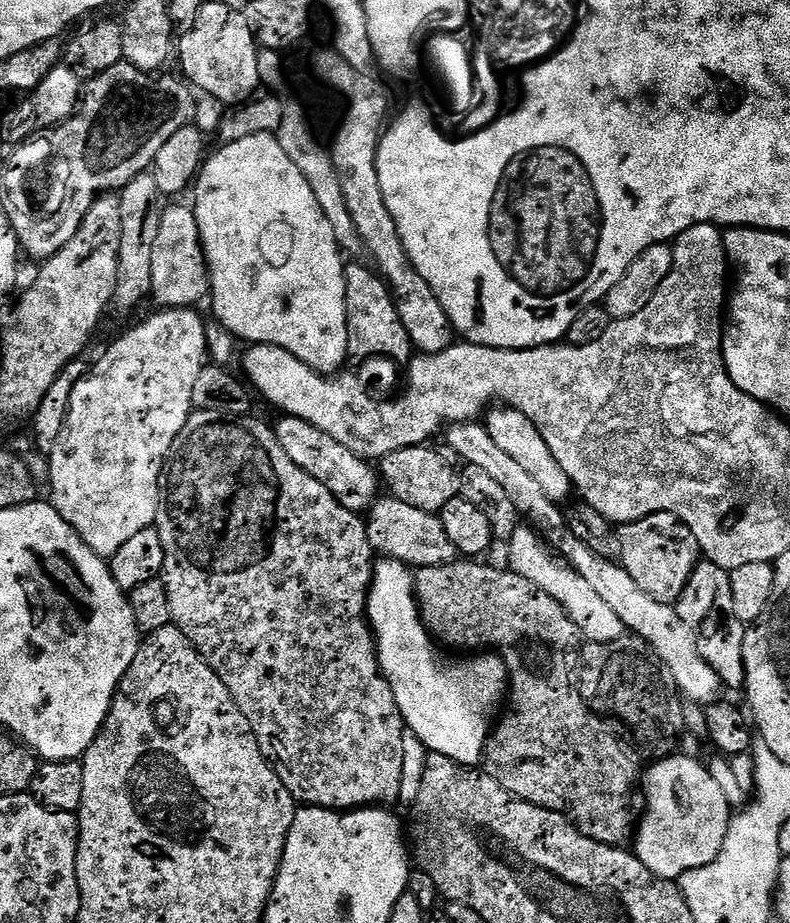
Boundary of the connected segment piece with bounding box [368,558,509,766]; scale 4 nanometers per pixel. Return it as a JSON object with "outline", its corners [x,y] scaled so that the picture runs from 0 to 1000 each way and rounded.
{"outline":[[[481,605],[475,608],[471,634],[466,640],[466,675],[471,678],[471,688],[476,690],[476,711],[481,714],[481,727],[499,748],[499,756],[504,761],[504,769],[515,792],[524,794],[543,815],[565,817],[565,821],[577,828],[606,829],[613,808],[625,788],[628,766],[637,758],[639,762],[644,749],[643,724],[638,720],[637,713],[632,709],[568,709],[558,704],[553,694],[547,692],[547,686],[537,676],[537,671],[532,668],[523,616],[504,607]]]}

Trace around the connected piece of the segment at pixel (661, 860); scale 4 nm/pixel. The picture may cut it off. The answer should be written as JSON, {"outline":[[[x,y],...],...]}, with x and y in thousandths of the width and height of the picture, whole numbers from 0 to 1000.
{"outline":[[[852,817],[844,819],[841,823],[829,824],[824,830],[825,833],[813,841],[813,858],[815,854],[815,889],[809,889],[808,900],[803,906],[803,926],[811,932],[818,938],[818,943],[823,943],[830,949],[835,949],[839,953],[859,954],[861,950],[868,948],[873,943],[887,940],[889,938],[899,938],[899,934],[904,934],[904,930],[909,930],[909,925],[914,921],[914,912],[919,912],[919,899],[923,891],[927,889],[929,880],[923,875],[919,869],[919,860],[914,860],[914,855],[909,853],[909,847],[904,847],[904,843],[899,839],[899,834],[890,827],[885,828],[885,822],[865,817]]]}

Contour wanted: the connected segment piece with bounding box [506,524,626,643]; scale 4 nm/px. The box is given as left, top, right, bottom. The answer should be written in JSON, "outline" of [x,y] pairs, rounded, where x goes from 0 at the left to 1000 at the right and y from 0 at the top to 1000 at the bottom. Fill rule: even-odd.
{"outline":[[[658,568],[648,579],[648,583],[641,587],[643,594],[644,619],[675,631],[676,635],[690,639],[708,655],[718,663],[718,667],[727,674],[735,690],[746,697],[780,694],[792,687],[790,675],[782,665],[777,664],[771,655],[748,637],[747,631],[710,608],[704,609],[684,592],[680,581],[673,576],[672,571]],[[673,574],[673,575],[672,575]]]}

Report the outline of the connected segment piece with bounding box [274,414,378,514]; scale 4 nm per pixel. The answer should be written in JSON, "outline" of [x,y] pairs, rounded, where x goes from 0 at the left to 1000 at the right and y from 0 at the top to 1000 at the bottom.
{"outline":[[[363,449],[353,452],[356,455],[347,459],[347,467],[352,479],[357,479],[357,488],[367,492],[367,496],[392,518],[403,518],[423,540],[438,553],[452,557],[461,557],[467,554],[473,543],[477,541],[476,520],[478,524],[478,511],[467,499],[459,498],[453,492],[438,488],[438,483],[423,479],[418,470],[408,470],[392,457],[382,457],[382,453],[372,453]]]}

